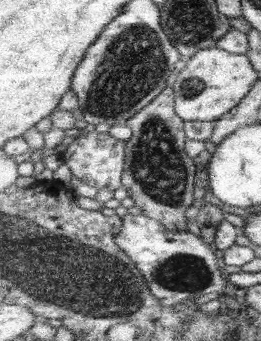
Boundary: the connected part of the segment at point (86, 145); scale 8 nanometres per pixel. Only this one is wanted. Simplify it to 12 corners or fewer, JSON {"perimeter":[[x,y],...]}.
{"perimeter":[[83,130],[61,158],[75,182],[124,185],[126,141]]}

